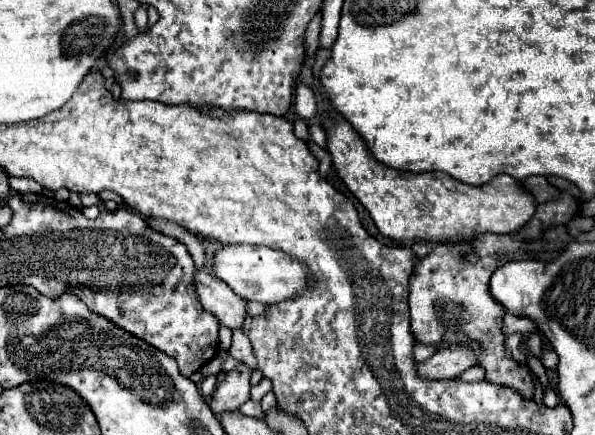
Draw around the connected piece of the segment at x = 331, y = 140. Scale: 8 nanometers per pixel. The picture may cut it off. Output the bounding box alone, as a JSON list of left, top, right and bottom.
[328,118,536,242]

